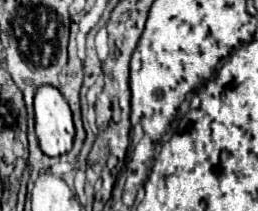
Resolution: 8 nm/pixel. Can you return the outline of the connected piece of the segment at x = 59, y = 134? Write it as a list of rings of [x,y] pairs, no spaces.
[[[43,85],[35,93],[35,133],[45,155],[63,155],[71,149],[75,137],[71,109],[53,85]]]

